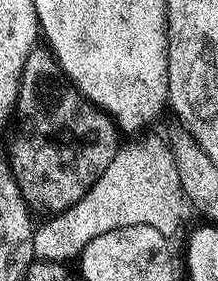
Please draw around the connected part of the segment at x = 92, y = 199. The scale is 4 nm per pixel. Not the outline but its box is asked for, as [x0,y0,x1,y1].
[33,135,185,264]

